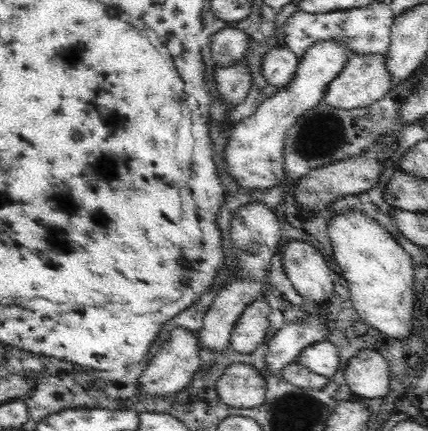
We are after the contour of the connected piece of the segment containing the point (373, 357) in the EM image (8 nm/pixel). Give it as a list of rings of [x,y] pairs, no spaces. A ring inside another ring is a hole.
[[[363,348],[348,361],[343,375],[353,396],[363,400],[378,399],[388,393],[391,380],[391,374],[387,372],[389,364],[379,352]]]

